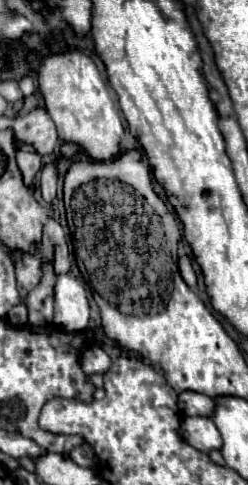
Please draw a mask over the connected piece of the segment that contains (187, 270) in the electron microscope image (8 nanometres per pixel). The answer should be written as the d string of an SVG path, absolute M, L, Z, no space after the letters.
M182 255L178 265L180 265L180 275L182 275L182 279L186 281L186 285L188 285L190 289L196 289L196 273L194 273L194 269L192 269L190 257L188 257L188 255Z

